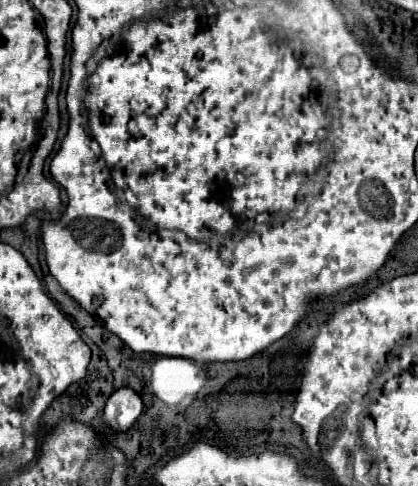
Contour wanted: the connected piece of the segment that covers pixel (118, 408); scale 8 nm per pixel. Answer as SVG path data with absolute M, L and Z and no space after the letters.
M119 388L109 396L103 420L111 430L123 432L133 426L141 412L143 412L141 394L137 394L133 388Z

